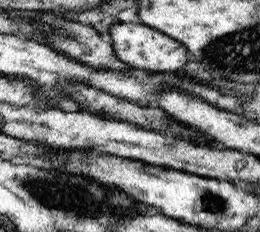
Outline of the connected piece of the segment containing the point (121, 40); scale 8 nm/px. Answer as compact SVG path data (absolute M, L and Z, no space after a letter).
M119 21L113 23L109 28L109 35L112 39L113 51L116 53L118 60L127 64L130 68L138 68L148 73L161 72L173 73L180 69L186 69L186 49L164 35L161 31L148 27L142 23L124 23Z

